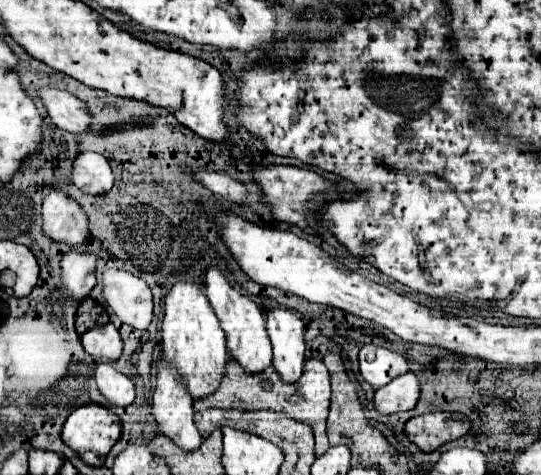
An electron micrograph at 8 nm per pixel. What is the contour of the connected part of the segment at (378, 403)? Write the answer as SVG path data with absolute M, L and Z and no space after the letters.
M405 372L375 392L375 408L381 414L395 414L415 408L421 394L421 382L415 372Z

